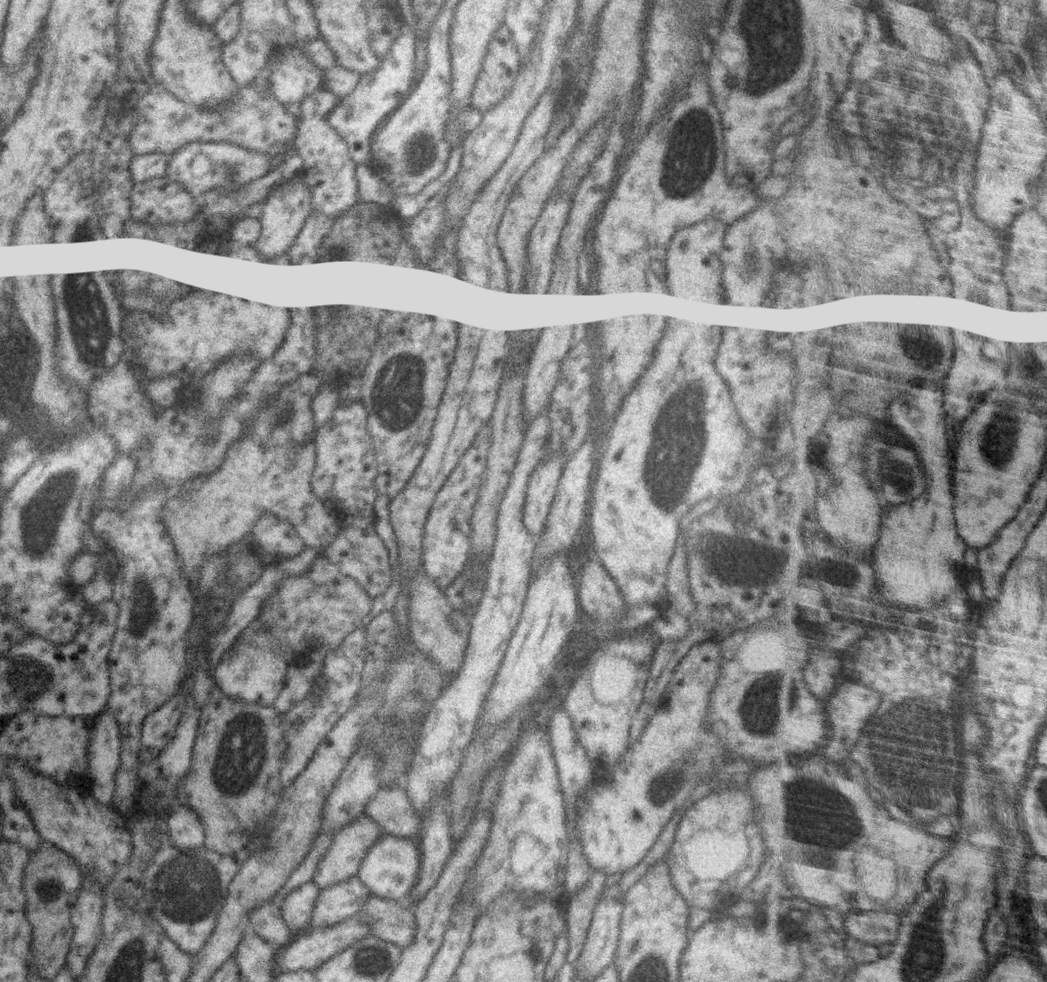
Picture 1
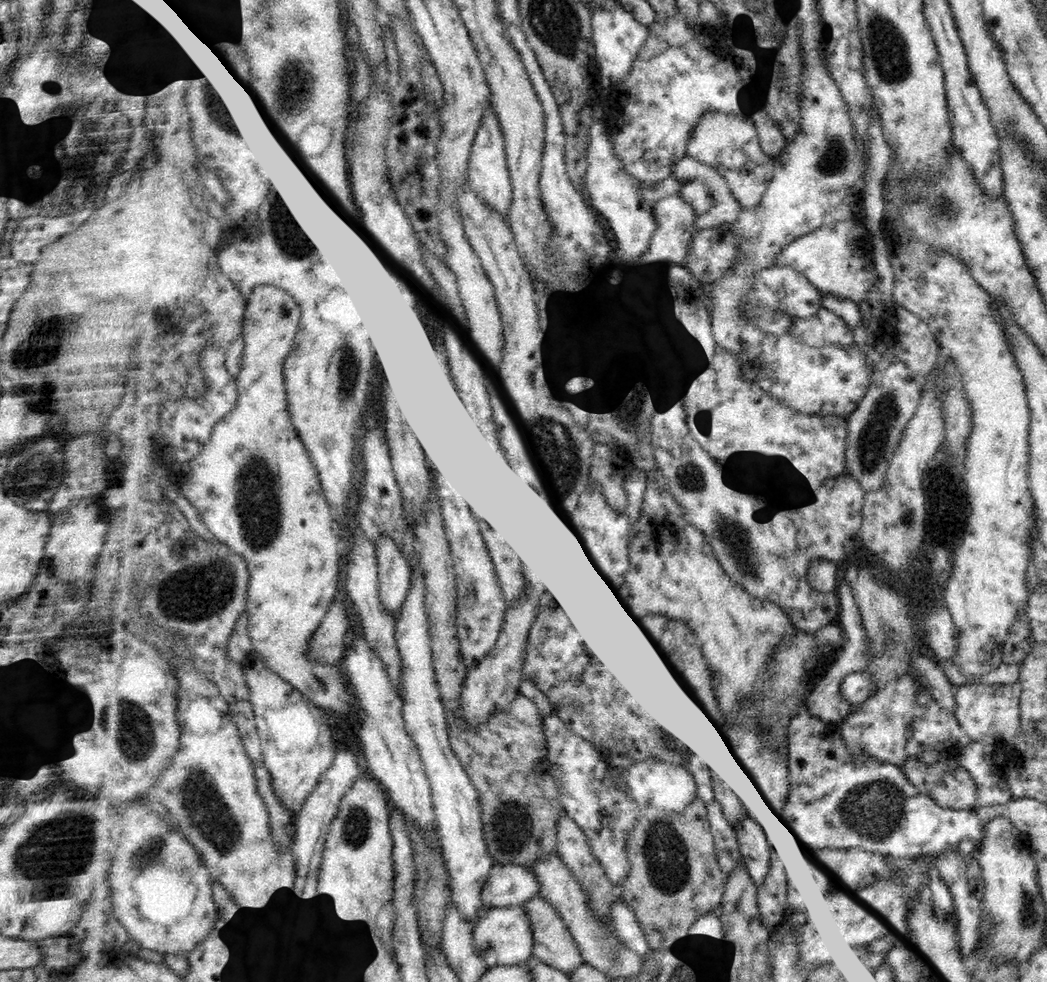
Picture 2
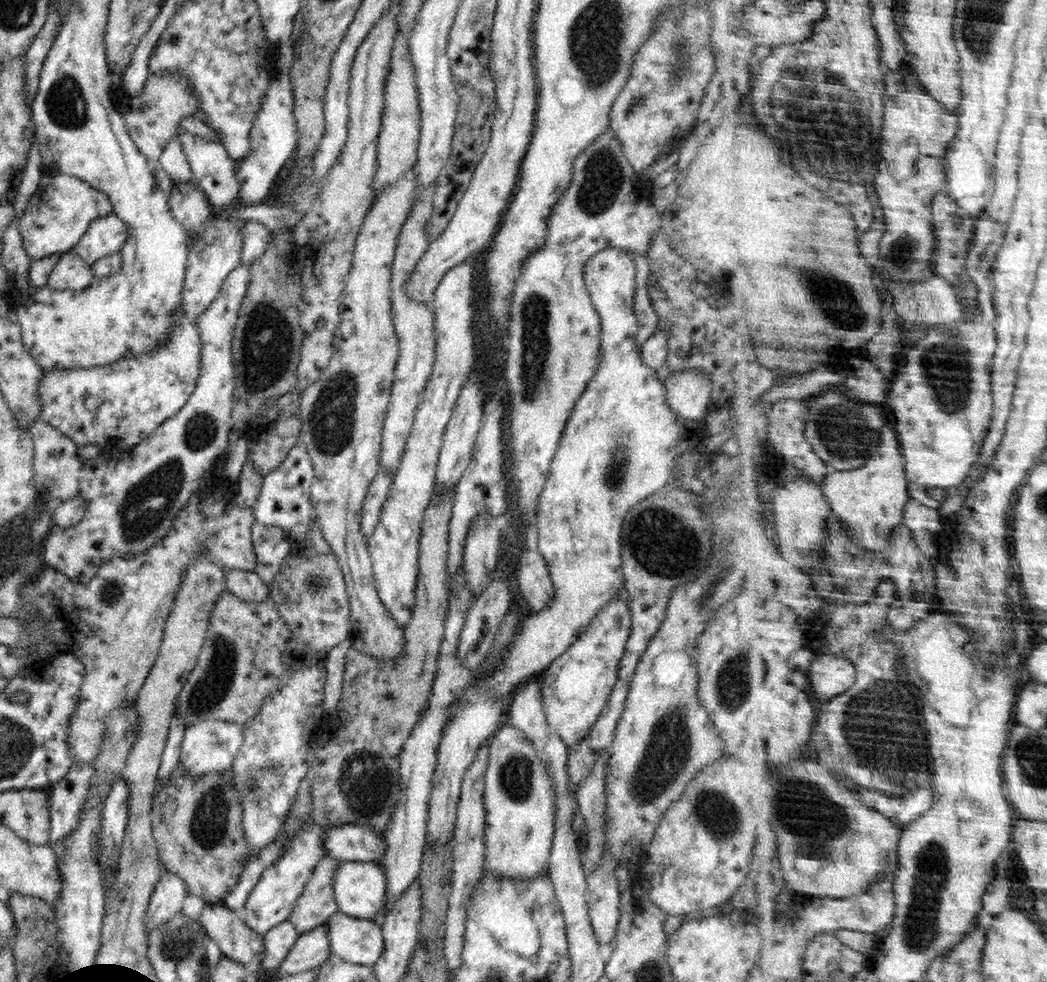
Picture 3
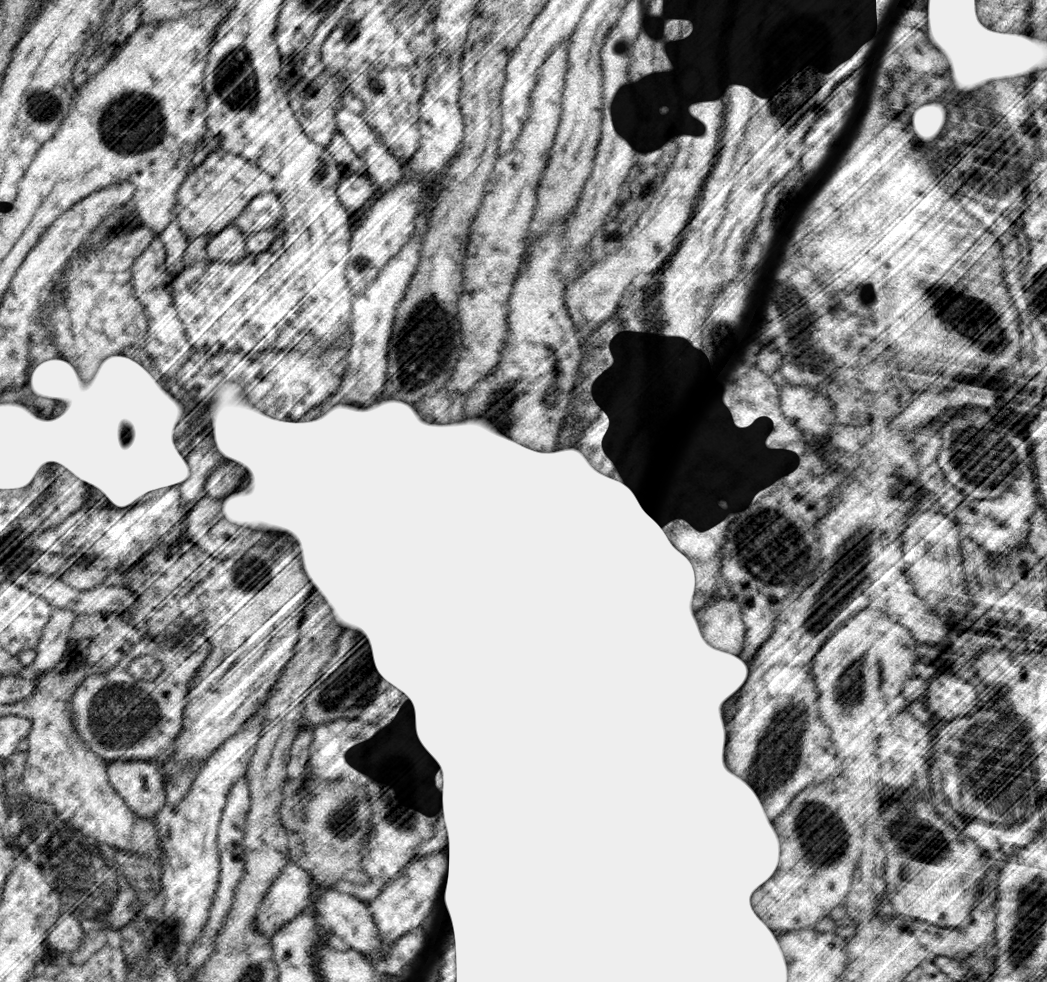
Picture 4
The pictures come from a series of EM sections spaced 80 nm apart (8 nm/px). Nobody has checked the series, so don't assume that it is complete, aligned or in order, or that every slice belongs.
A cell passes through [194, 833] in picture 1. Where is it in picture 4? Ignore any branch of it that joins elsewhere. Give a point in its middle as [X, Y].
[293, 889]

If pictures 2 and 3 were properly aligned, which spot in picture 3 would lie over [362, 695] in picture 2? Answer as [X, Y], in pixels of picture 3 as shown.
[512, 650]

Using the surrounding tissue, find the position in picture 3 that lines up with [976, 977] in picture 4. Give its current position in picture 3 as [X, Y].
[879, 947]

